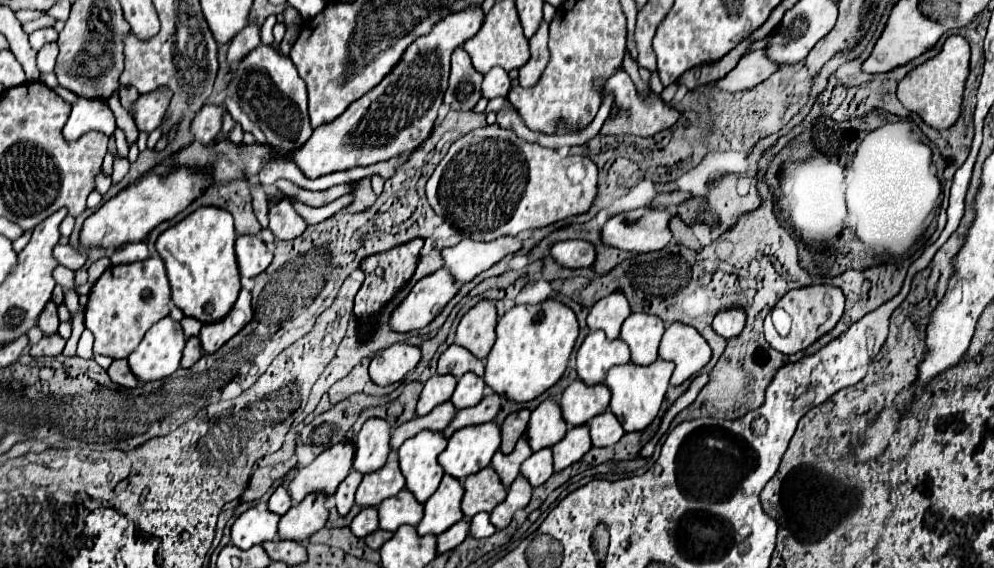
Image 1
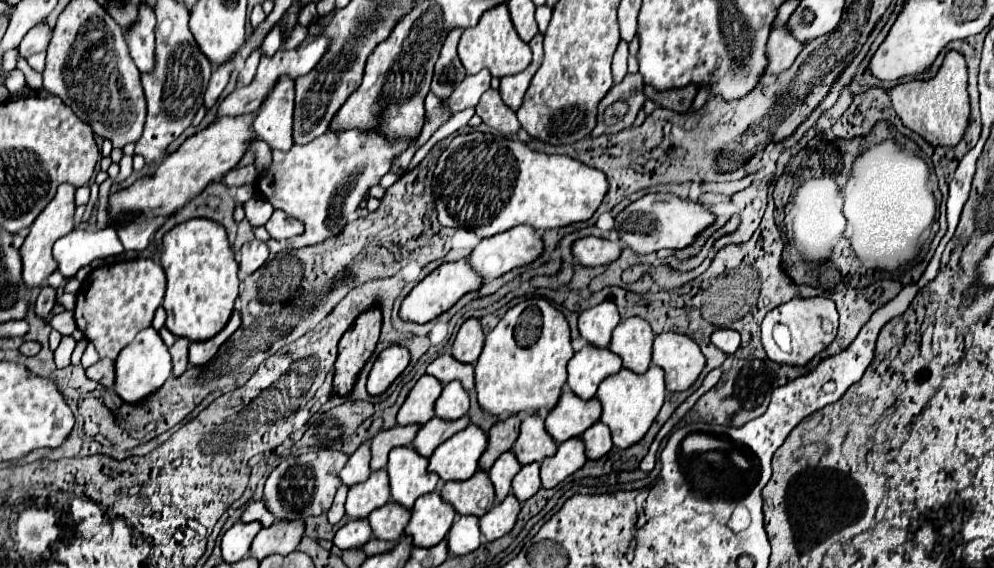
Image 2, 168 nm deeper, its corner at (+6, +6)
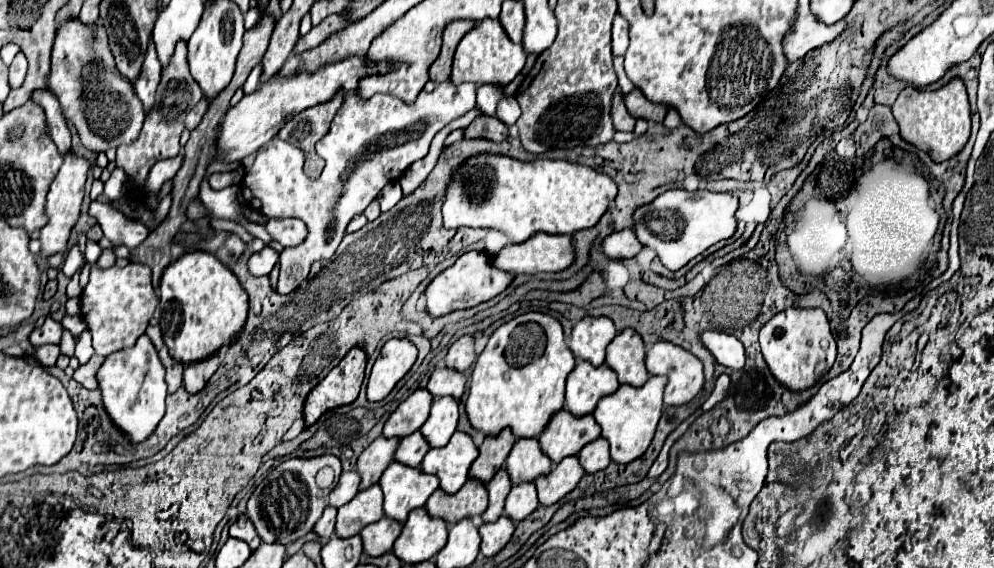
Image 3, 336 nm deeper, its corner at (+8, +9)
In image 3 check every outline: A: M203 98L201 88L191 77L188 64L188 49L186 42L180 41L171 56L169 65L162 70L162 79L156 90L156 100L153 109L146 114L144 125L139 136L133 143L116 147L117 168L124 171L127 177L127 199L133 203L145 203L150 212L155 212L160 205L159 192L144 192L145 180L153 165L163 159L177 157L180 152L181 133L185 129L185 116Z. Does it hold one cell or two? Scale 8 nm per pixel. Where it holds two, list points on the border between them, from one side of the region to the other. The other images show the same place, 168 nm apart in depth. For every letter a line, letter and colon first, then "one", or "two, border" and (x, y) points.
A: one

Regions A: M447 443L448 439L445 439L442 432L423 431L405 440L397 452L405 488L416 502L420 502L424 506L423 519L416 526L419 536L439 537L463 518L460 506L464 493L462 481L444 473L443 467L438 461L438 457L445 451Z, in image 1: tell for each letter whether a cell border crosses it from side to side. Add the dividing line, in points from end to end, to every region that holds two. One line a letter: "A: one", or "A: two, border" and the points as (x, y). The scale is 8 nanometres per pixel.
A: two, border (444, 473), (436, 489), (423, 504)

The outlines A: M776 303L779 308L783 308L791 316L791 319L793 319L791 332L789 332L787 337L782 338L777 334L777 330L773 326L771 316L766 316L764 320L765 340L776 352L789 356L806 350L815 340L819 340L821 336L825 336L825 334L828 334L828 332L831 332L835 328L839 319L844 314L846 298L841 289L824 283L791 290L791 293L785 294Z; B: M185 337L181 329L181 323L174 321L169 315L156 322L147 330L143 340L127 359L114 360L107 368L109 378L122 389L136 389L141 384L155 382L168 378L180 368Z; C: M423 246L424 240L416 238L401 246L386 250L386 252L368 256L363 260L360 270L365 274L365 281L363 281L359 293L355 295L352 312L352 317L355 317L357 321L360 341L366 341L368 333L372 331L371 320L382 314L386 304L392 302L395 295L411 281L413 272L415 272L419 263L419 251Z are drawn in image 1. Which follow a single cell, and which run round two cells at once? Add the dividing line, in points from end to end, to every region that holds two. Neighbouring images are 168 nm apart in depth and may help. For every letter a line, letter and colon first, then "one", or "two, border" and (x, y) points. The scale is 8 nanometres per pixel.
A: one
B: two, border (126, 359), (130, 372), (140, 384)
C: one

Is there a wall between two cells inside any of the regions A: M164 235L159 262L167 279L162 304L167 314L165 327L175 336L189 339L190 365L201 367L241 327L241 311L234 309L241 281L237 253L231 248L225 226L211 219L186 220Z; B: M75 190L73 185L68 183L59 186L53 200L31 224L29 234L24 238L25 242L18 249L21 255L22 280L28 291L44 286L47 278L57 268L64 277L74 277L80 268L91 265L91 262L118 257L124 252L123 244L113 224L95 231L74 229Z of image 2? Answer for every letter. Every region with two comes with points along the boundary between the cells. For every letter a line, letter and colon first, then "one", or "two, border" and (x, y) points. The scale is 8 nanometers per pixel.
A: two, border (234, 309), (227, 322), (211, 338), (191, 342)
B: two, border (73, 229), (62, 235), (52, 245), (51, 252), (58, 267)

